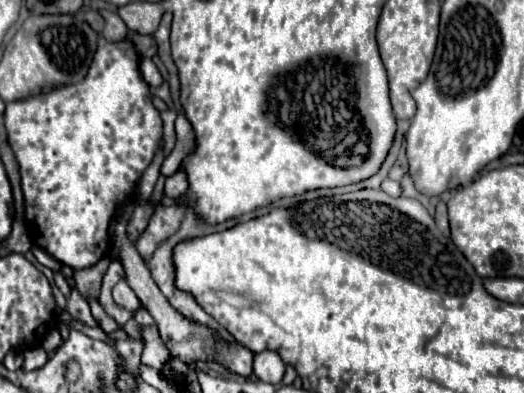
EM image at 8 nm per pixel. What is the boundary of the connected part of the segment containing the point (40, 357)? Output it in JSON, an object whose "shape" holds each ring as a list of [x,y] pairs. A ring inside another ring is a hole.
{"shape":[[[31,348],[25,352],[25,362],[23,362],[23,370],[25,372],[31,372],[31,370],[37,370],[41,368],[45,362],[47,362],[47,352],[43,348]]]}

